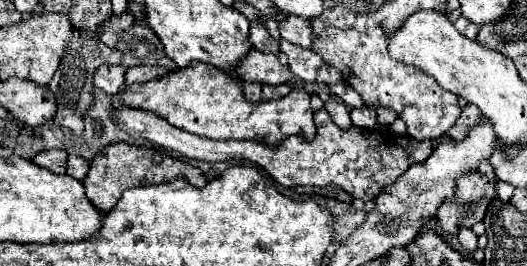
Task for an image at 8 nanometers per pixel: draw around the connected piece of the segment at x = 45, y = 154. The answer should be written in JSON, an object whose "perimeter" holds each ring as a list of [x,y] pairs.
{"perimeter":[[[53,149],[53,151],[41,151],[31,159],[35,165],[45,167],[53,173],[65,173],[67,165],[67,153],[63,149]]]}

